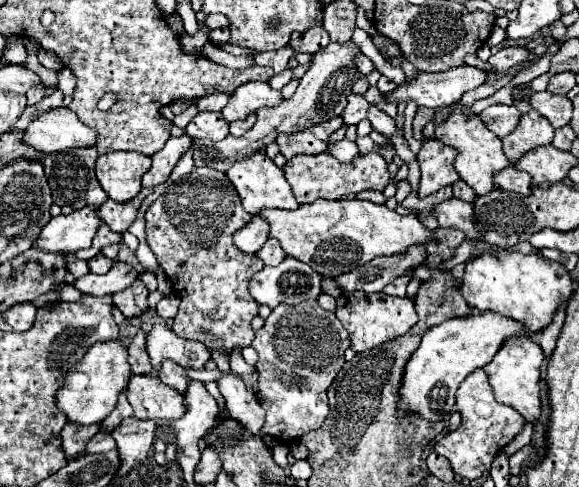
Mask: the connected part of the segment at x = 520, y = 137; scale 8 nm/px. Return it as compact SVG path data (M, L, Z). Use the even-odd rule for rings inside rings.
M528 111L526 115L522 115L518 129L510 133L510 137L502 139L504 153L514 165L528 151L542 145L550 145L552 137L554 137L554 127L548 125L548 121L538 111Z

